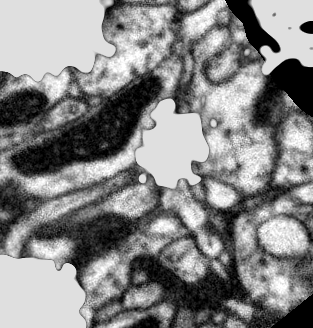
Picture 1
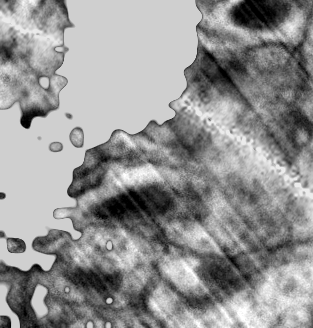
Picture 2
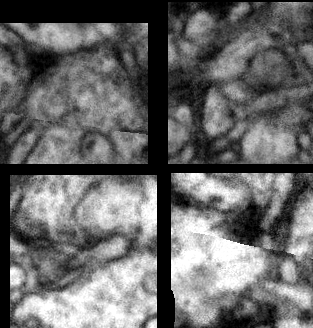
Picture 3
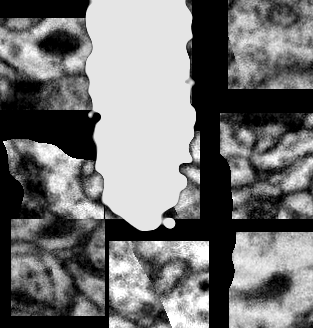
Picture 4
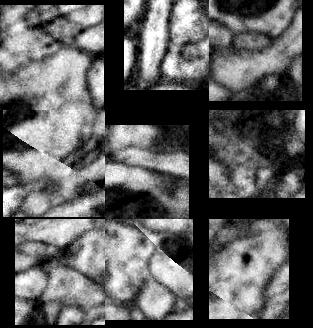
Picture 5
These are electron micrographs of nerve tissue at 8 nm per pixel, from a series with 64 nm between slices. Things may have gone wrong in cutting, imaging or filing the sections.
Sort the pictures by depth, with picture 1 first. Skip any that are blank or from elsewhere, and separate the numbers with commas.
1, 5, 2, 4, 3

